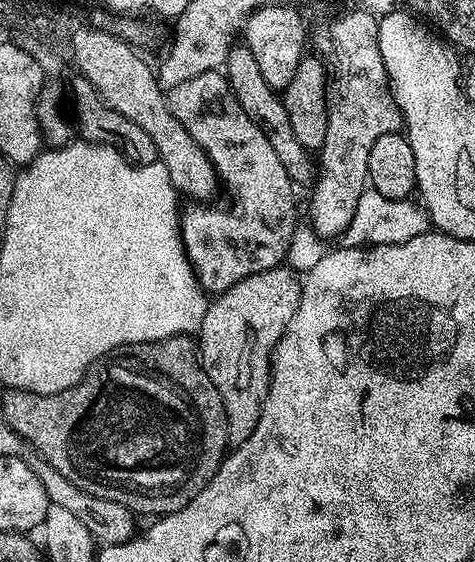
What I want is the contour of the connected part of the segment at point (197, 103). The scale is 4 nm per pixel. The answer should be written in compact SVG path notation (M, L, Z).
M223 71L198 74L198 78L190 78L179 86L167 89L168 105L186 126L190 138L198 144L210 158L216 168L219 183L232 195L228 208L219 208L216 202L192 202L180 213L180 237L184 243L184 253L196 275L196 281L208 294L219 294L230 290L234 282L242 282L242 278L250 278L262 270L279 268L288 259L290 238L294 234L298 217L296 217L296 196L292 179L286 174L286 166L274 154L274 146L266 142L266 134L258 130L258 126L242 110L228 77Z

